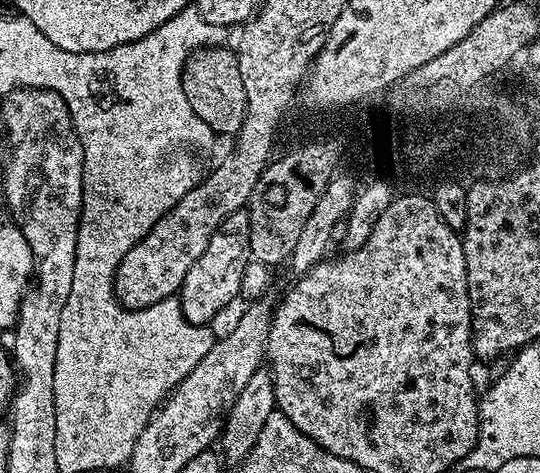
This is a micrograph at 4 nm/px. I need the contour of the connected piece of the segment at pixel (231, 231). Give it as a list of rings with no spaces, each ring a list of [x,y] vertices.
[[[241,208],[214,232],[210,244],[206,244],[206,252],[194,260],[194,268],[186,272],[186,280],[180,286],[178,297],[180,307],[195,326],[206,326],[215,323],[215,318],[231,304],[240,298],[240,285],[244,266],[250,261],[248,241],[250,240],[250,214],[247,209]]]

